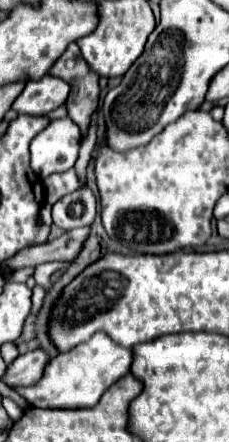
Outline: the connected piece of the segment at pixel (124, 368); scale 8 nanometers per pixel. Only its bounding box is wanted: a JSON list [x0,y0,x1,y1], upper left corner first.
[17,331,133,409]

